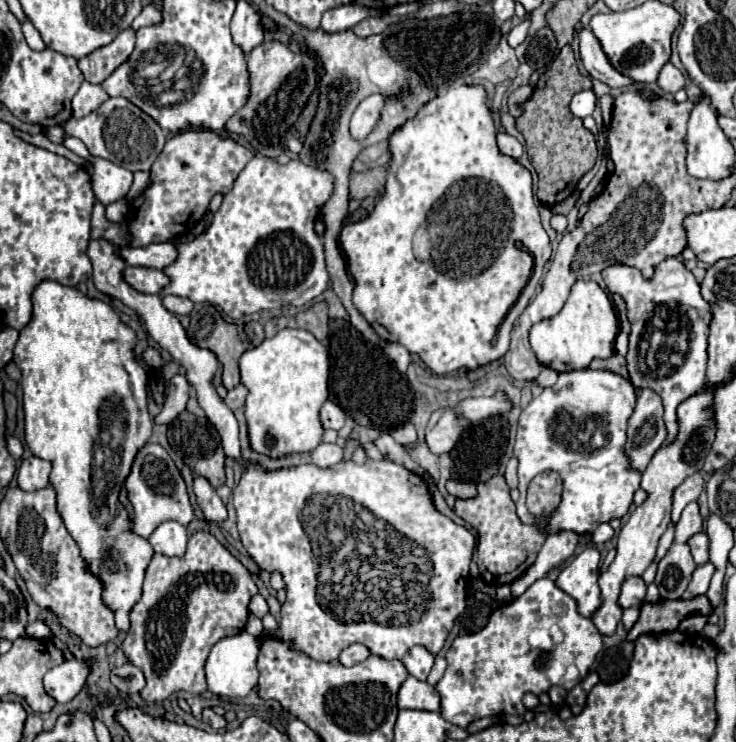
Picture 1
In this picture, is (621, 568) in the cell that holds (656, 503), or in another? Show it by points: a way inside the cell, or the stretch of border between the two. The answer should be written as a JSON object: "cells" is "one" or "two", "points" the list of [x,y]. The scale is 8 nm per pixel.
{"cells":"one","points":[[650,527],[627,555]]}

